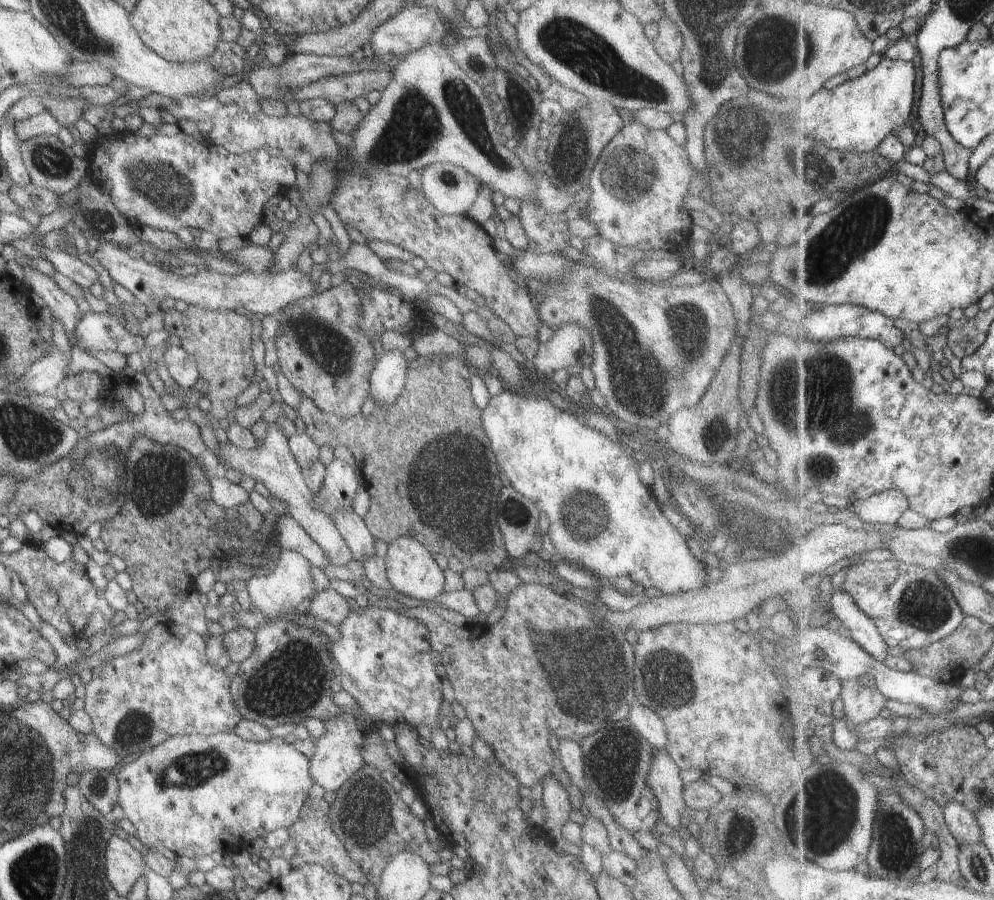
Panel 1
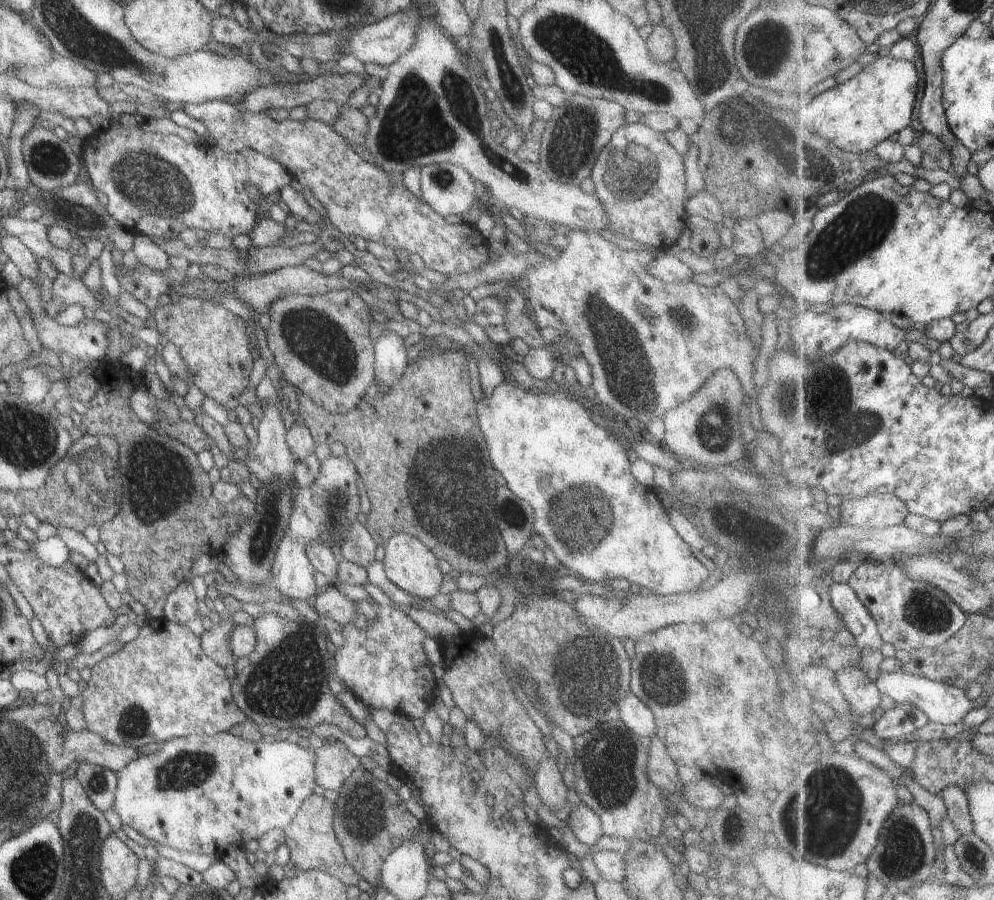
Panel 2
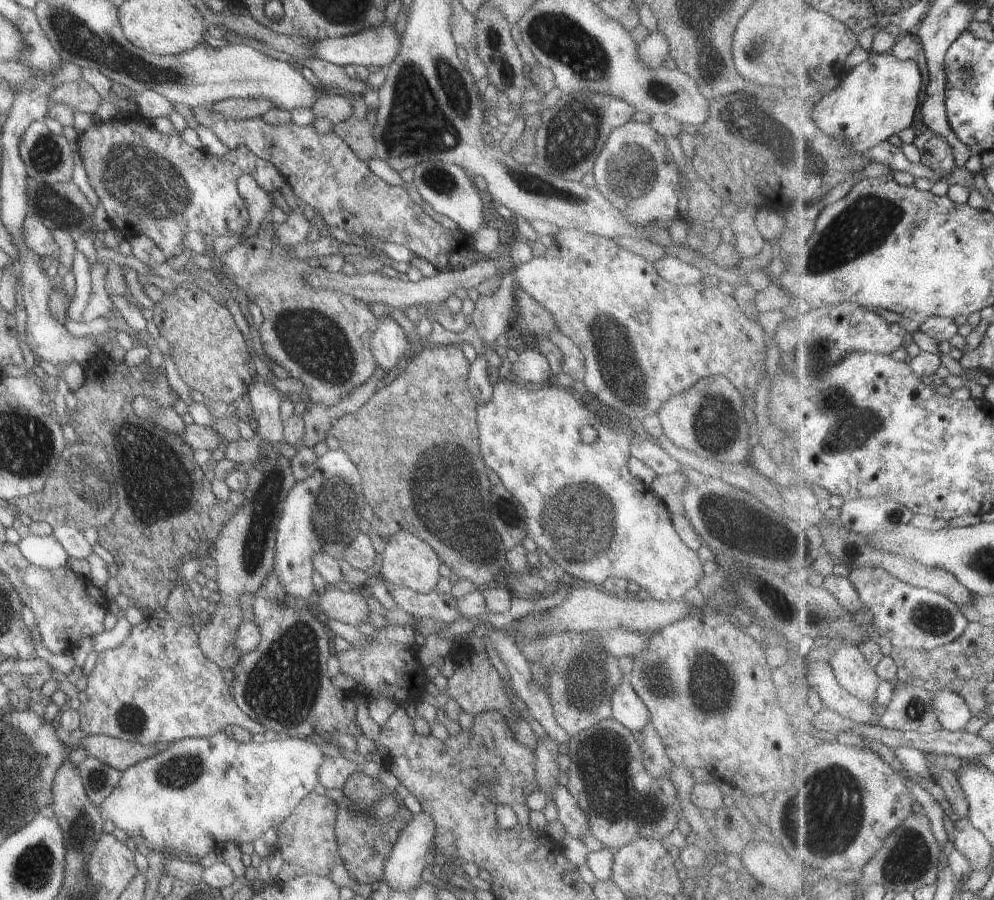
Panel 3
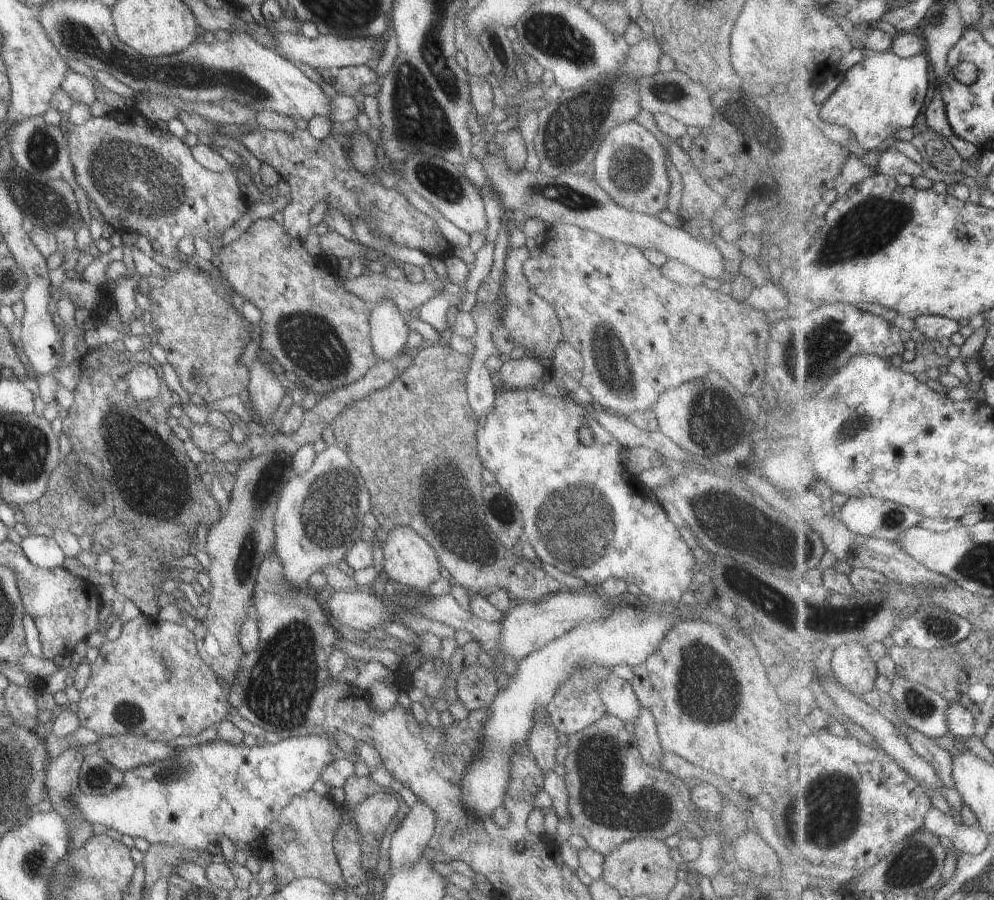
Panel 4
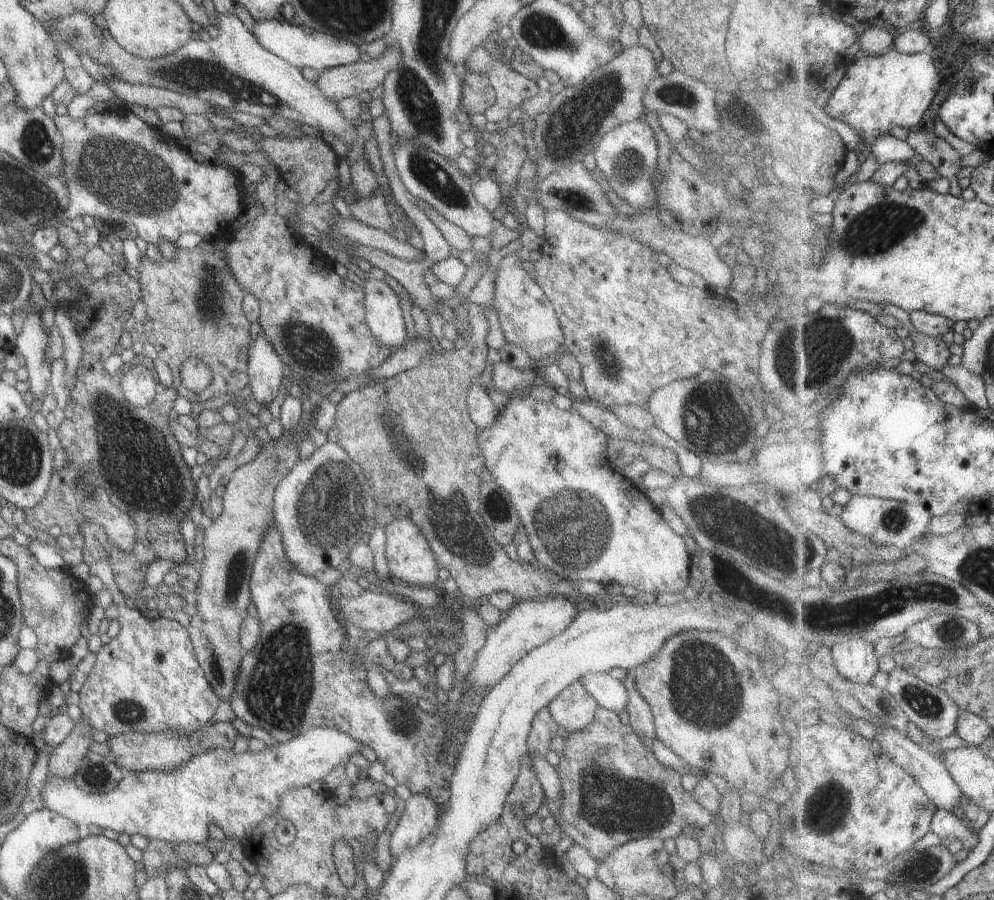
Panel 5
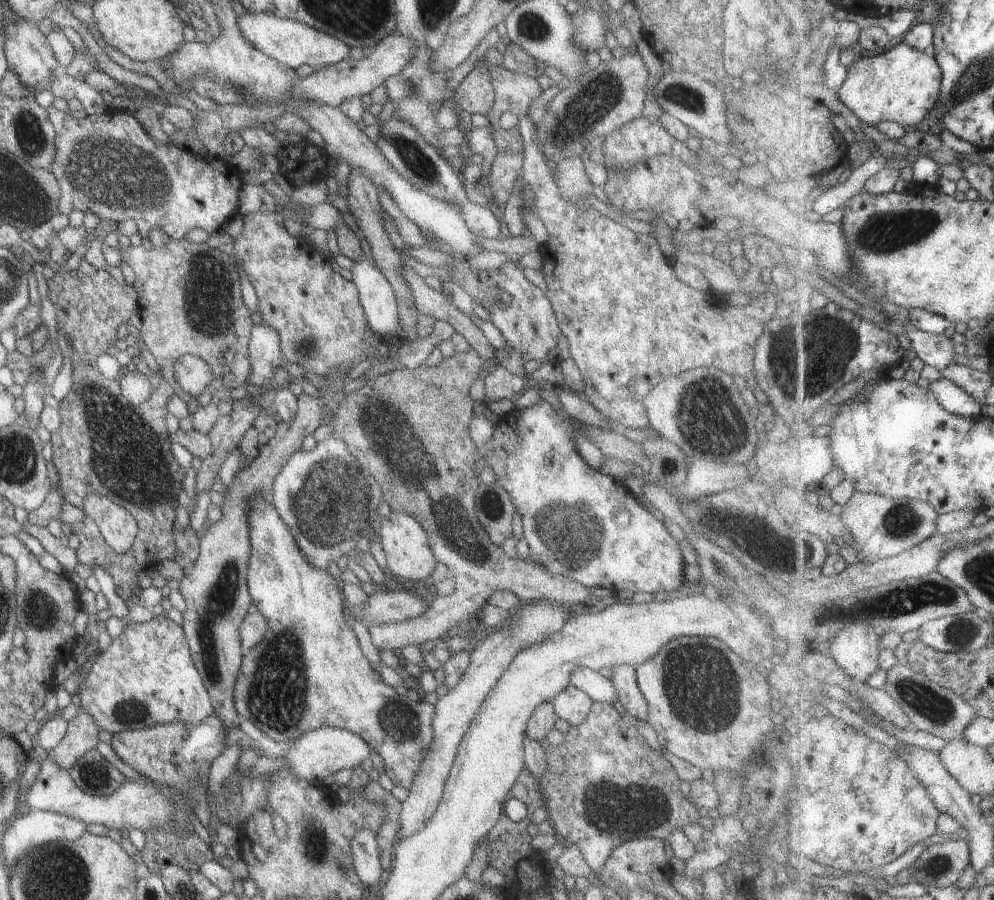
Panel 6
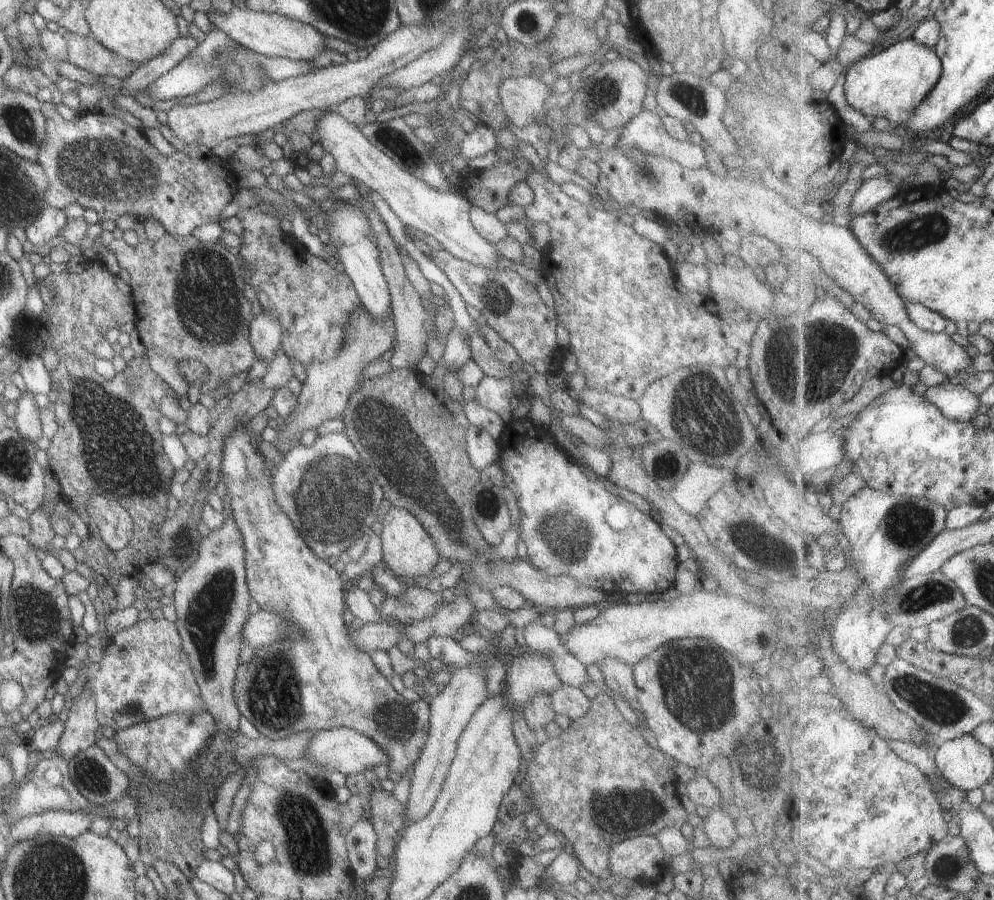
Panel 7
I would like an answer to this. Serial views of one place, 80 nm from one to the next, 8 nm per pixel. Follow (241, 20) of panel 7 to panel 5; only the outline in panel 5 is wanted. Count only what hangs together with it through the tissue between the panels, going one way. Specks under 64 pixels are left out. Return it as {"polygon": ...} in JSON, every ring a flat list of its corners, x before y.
{"polygon":[[263,19,255,21,251,30,254,39,273,56,280,58,287,64,294,67,309,66,318,73,339,65,354,63,359,61,359,48,356,44,340,40,334,36,313,31,312,34,305,34,301,25,292,25,285,20]]}

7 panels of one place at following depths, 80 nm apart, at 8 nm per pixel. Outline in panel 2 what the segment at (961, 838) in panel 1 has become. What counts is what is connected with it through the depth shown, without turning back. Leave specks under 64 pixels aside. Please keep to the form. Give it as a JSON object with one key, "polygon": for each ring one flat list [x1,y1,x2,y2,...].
{"polygon":[[947,786,941,797,946,805,945,816,955,825,959,833,971,834,974,832,970,801,965,790,961,790,959,786]]}

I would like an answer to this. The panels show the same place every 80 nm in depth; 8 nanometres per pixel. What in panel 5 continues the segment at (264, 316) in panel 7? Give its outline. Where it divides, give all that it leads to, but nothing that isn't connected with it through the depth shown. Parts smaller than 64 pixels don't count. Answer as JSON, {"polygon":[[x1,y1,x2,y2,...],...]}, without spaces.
{"polygon":[[262,333,250,341,246,358,246,373,251,396,266,406,275,398,283,379,283,363]]}

